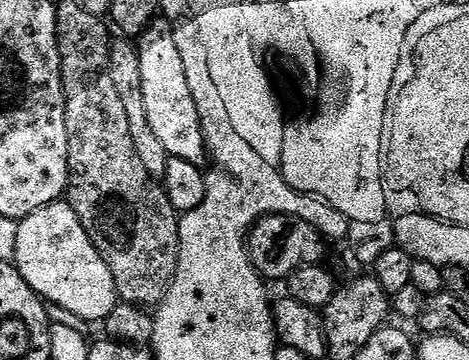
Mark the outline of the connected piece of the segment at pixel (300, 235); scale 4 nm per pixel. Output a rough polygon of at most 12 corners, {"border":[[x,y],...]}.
{"border":[[270,213],[245,244],[259,276],[283,283],[322,266],[324,230]]}

